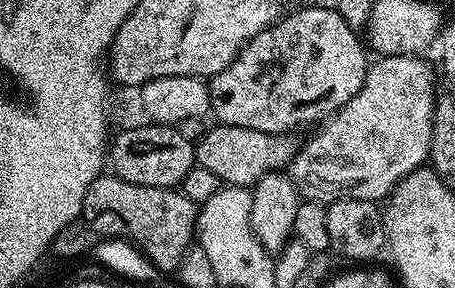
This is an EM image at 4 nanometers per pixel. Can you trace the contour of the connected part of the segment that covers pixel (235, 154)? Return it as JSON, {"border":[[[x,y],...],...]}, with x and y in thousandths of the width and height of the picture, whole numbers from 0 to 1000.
{"border":[[[473,431],[451,451],[429,500],[431,563],[470,608],[490,639],[552,653],[593,597],[622,590],[646,549],[655,517],[631,465],[585,462],[545,441]]]}

